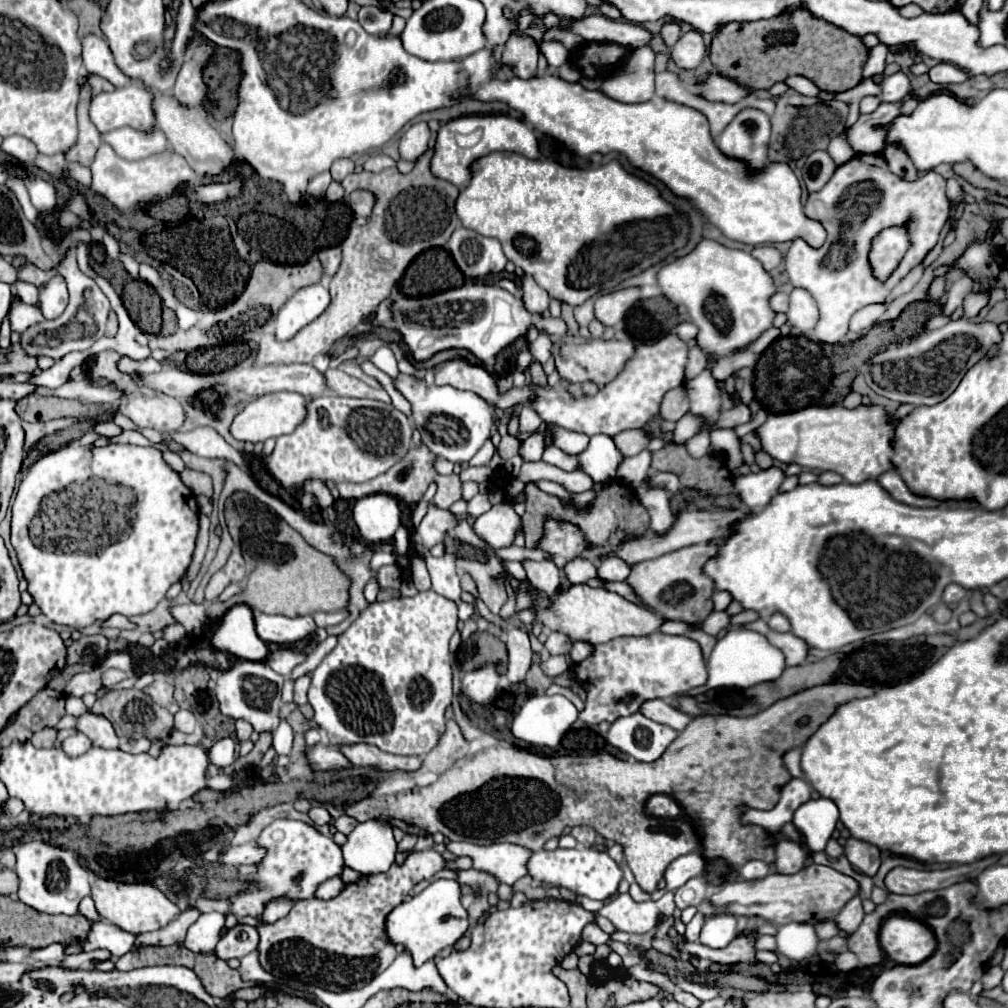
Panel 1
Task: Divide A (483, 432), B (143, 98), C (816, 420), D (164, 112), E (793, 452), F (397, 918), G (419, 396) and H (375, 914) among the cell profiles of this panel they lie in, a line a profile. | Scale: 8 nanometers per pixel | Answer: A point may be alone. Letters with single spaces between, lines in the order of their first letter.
A G
B
C E
D
F
H

